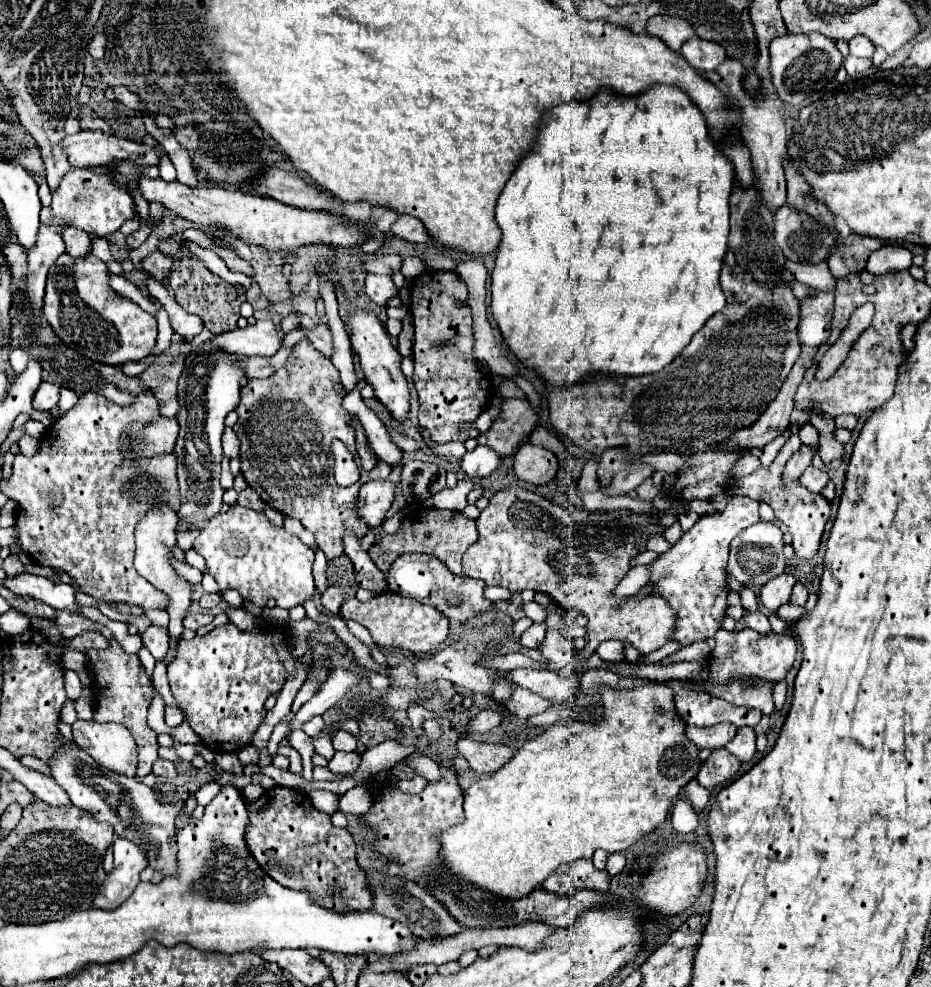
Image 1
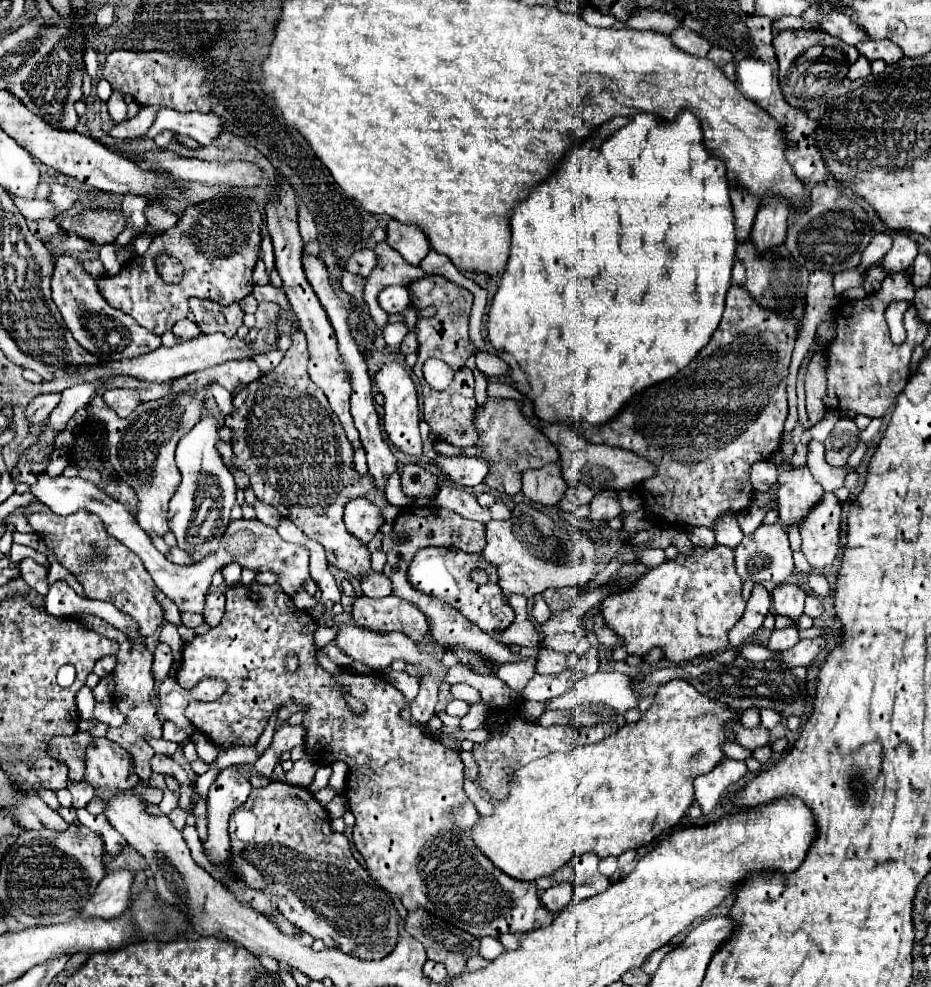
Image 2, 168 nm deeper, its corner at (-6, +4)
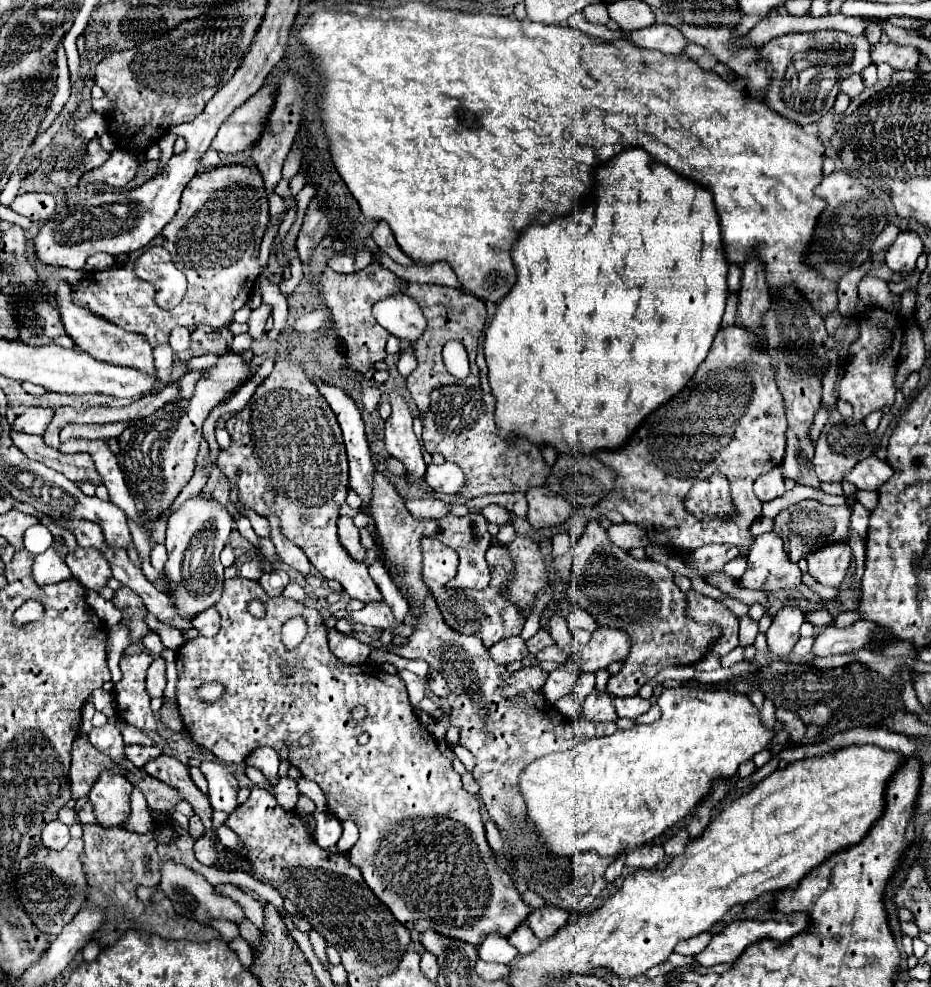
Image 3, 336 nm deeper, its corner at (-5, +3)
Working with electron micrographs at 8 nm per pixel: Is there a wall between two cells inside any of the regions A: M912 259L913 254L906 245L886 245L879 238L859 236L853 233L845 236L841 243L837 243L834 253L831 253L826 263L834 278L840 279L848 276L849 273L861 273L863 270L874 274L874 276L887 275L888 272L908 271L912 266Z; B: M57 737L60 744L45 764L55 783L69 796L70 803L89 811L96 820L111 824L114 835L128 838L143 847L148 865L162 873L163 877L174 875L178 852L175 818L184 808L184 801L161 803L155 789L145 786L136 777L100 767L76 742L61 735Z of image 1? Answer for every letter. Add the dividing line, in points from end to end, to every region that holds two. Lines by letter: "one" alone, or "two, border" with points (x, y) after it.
A: two, border (884, 244), (868, 256), (864, 269)
B: one

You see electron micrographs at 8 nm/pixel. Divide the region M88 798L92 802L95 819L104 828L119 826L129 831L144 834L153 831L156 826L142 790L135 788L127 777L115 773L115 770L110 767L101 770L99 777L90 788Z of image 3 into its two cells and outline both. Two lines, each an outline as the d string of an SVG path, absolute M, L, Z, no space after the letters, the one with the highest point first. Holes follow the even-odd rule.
M112 768L101 770L88 794L100 826L112 828L125 823L131 810L133 788L133 783L127 777L115 773Z
M133 788L130 797L131 810L125 823L119 825L120 828L133 831L139 834L153 831L156 824L151 816L151 811L147 805L144 793L139 788Z

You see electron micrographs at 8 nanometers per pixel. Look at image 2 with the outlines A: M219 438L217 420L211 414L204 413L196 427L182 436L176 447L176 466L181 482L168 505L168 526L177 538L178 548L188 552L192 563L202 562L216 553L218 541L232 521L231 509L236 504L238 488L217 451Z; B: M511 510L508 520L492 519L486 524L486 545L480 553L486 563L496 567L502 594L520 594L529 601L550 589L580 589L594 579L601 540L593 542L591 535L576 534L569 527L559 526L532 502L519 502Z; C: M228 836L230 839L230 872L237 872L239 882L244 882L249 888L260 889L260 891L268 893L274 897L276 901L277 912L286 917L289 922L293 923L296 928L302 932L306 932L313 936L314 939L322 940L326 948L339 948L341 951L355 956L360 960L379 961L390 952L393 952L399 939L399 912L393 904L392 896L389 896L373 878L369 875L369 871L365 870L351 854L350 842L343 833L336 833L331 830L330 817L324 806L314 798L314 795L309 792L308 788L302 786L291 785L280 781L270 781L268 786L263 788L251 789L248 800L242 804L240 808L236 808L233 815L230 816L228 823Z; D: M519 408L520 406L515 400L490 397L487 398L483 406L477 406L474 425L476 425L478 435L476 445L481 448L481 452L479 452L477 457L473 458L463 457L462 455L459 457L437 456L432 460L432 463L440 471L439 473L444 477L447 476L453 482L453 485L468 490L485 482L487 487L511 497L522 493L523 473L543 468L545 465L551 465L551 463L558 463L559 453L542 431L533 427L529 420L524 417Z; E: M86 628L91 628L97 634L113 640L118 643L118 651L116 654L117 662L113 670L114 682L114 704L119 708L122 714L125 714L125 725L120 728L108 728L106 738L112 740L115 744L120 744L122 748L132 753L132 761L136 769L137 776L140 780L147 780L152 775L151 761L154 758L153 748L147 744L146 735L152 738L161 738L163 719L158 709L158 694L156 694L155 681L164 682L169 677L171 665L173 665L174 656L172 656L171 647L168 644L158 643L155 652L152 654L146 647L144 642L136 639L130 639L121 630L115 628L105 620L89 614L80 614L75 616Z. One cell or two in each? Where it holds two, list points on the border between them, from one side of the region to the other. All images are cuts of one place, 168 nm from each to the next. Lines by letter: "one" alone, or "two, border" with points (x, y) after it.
A: one
B: one
C: one
D: two, border (477, 456), (488, 463), (484, 481)
E: two, border (154, 653), (151, 663), (151, 675), (156, 680)

